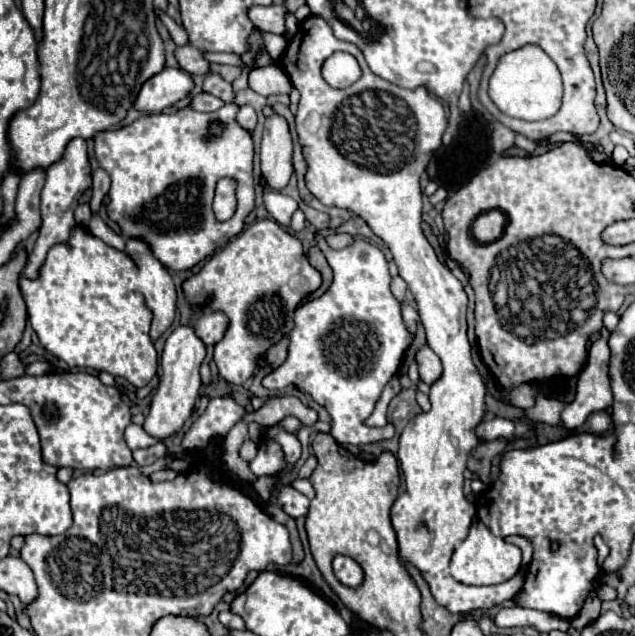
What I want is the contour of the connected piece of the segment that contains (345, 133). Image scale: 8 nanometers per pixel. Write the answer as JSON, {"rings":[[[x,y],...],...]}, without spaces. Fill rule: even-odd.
{"rings":[[[308,17],[304,23],[300,23],[298,29],[306,29],[296,33],[294,39],[300,41],[300,49],[294,47],[294,39],[290,41],[284,57],[282,67],[292,79],[292,85],[300,91],[300,105],[296,113],[296,129],[298,129],[298,141],[302,145],[304,159],[308,163],[306,173],[306,185],[310,193],[320,199],[328,207],[342,207],[348,211],[354,211],[358,217],[362,217],[368,227],[390,247],[394,261],[398,265],[400,277],[408,283],[416,305],[420,321],[426,329],[426,341],[436,351],[436,355],[442,361],[442,375],[430,385],[430,411],[418,413],[410,417],[408,425],[404,427],[400,435],[400,449],[398,449],[398,461],[400,469],[404,473],[406,493],[402,493],[392,506],[392,525],[398,535],[400,545],[400,557],[404,561],[410,561],[420,569],[426,583],[430,585],[430,591],[438,605],[446,607],[450,613],[456,615],[468,615],[474,611],[484,611],[494,605],[500,605],[504,601],[510,601],[524,583],[524,573],[516,573],[512,579],[500,583],[500,585],[488,585],[488,587],[476,587],[476,585],[460,585],[458,581],[452,581],[448,577],[448,561],[452,557],[452,549],[466,537],[468,525],[476,513],[474,505],[466,501],[462,493],[464,485],[464,471],[466,471],[466,459],[470,451],[478,445],[476,439],[476,425],[484,417],[484,397],[486,397],[486,383],[482,375],[478,373],[474,361],[472,361],[472,347],[468,341],[468,321],[466,321],[466,309],[468,309],[468,297],[464,293],[462,281],[458,281],[452,271],[436,257],[432,245],[422,233],[422,189],[420,189],[420,173],[430,163],[430,157],[438,147],[442,145],[442,133],[446,129],[446,113],[440,99],[428,93],[428,89],[402,89],[394,83],[388,83],[386,79],[380,79],[374,75],[360,49],[352,43],[340,41],[334,37],[330,25],[322,17]],[[336,51],[350,51],[352,57],[360,63],[362,77],[352,83],[348,89],[334,89],[330,87],[322,77],[322,65],[324,61],[336,53]]]}

